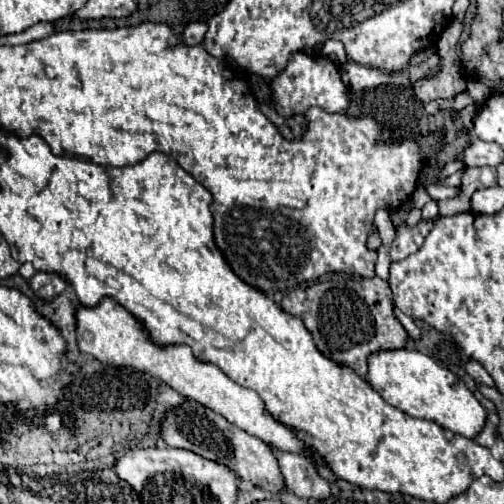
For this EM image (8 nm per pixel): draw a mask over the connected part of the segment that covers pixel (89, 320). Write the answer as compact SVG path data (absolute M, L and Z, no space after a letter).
M105 298L97 308L79 306L79 310L77 310L77 344L79 344L81 352L95 356L101 362L107 362L113 366L131 366L139 372L147 372L147 374L159 378L161 382L165 382L173 390L177 390L181 396L191 398L203 406L215 410L217 414L223 414L231 424L235 424L241 430L245 430L247 434L263 440L265 444L273 444L279 450L287 450L287 452L299 452L299 454L309 452L309 448L301 440L295 438L291 428L273 420L265 412L263 400L253 390L239 386L217 366L199 362L191 354L189 346L165 346L165 348L155 346L149 340L143 326L123 306L115 304L109 298Z

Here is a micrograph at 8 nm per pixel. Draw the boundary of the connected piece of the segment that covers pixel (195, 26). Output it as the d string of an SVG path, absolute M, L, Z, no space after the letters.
M193 22L183 30L183 44L185 46L197 46L203 42L203 36L207 32L207 24L205 22Z

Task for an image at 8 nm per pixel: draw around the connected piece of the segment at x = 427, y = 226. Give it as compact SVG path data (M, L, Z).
M437 218L421 220L413 228L409 228L405 222L401 226L397 226L397 236L395 236L393 246L391 246L391 262L401 262L409 254L415 254L423 246L423 242L425 242L427 234L431 232L431 228L435 226L435 220Z

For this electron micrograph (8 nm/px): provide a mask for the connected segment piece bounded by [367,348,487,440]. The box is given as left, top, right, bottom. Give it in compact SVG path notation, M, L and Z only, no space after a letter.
M383 350L379 354L371 354L369 358L369 384L383 396L383 400L401 412L413 418L431 420L459 436L475 438L487 420L487 410L473 396L473 392L465 386L461 378L457 378L447 368L439 366L433 358L421 354L419 350Z

